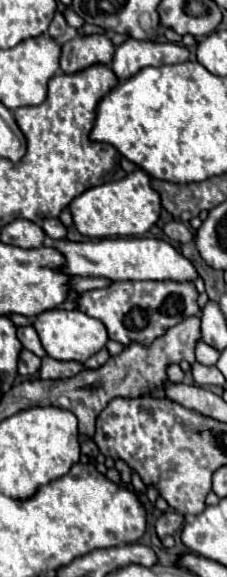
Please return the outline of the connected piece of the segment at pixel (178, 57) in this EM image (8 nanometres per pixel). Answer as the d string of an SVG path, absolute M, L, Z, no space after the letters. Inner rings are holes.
M126 39L120 47L116 47L112 71L120 81L130 79L144 67L158 67L168 63L182 63L188 59L188 49L178 43L152 43L152 41L138 41Z

